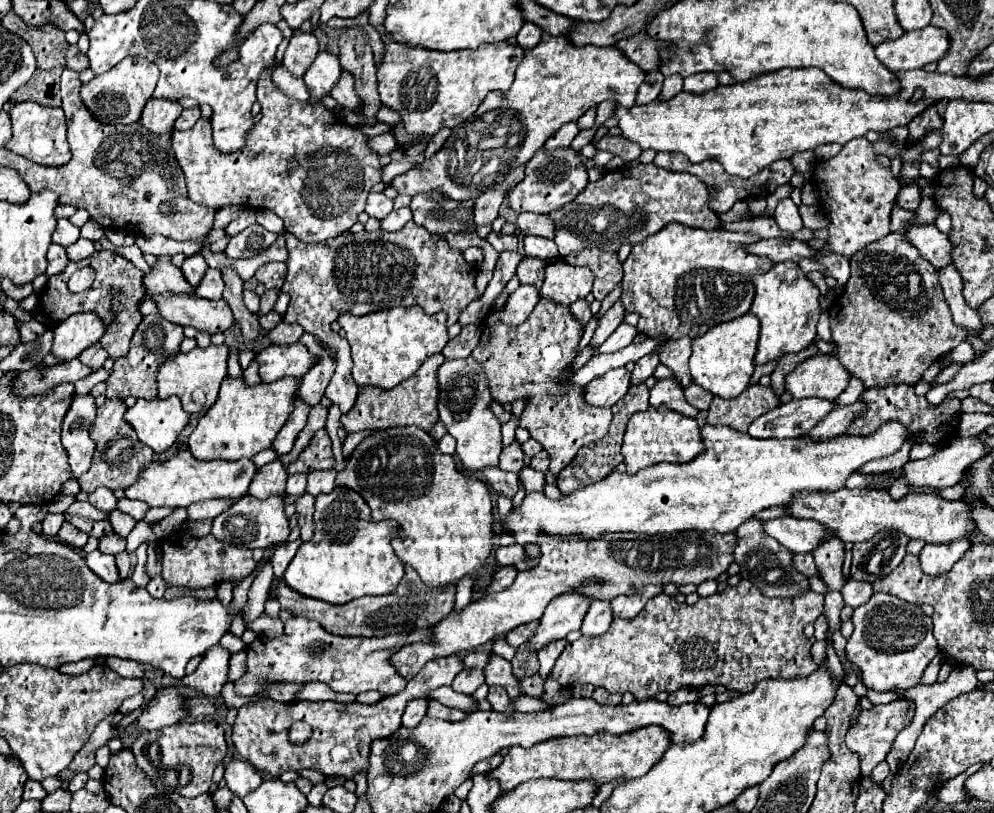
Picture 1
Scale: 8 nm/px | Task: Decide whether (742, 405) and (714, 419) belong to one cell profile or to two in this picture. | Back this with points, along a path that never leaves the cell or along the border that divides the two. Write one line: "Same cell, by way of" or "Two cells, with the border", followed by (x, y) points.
Same cell, by way of (724, 419)

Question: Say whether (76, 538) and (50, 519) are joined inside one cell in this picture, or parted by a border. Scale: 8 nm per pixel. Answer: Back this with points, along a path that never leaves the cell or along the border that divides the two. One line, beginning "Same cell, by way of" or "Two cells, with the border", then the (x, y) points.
Two cells, with the border (56, 539), (57, 534), (61, 529), (61, 526), (66, 521)

